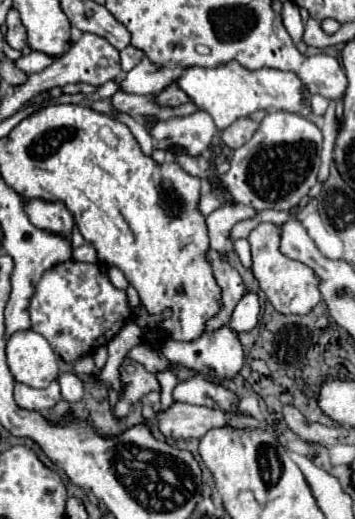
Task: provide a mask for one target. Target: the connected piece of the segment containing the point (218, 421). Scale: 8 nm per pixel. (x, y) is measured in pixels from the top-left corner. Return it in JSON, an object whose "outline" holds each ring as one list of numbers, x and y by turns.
{"outline":[[174,402,168,410,156,412,156,426,166,438,202,438,210,428,230,424,234,428,252,428,260,422,252,416,224,414,220,410,210,410,204,406,192,406,184,402]]}

